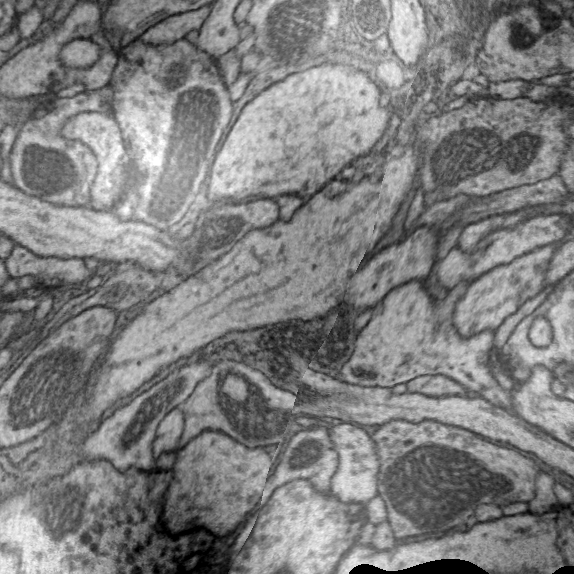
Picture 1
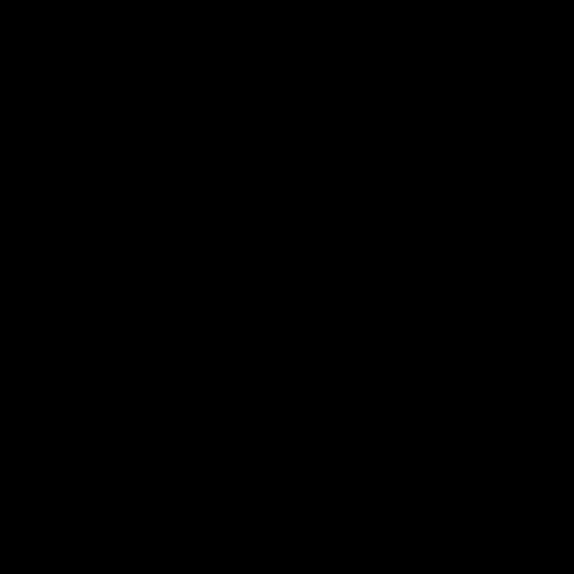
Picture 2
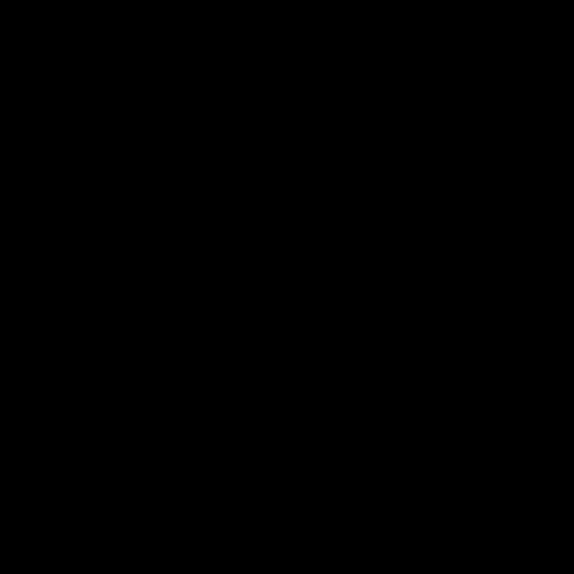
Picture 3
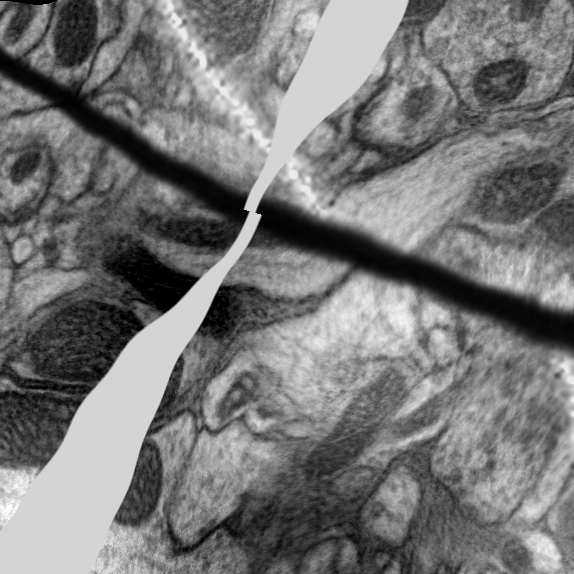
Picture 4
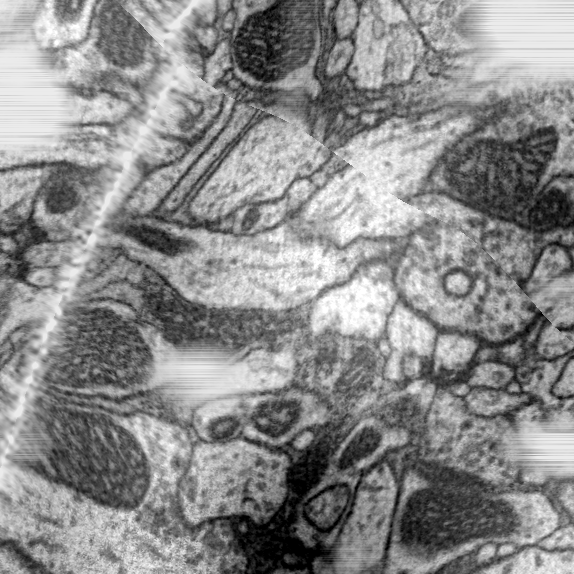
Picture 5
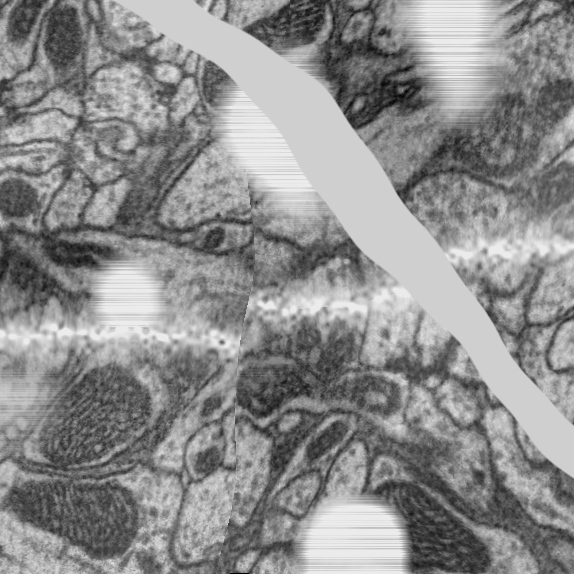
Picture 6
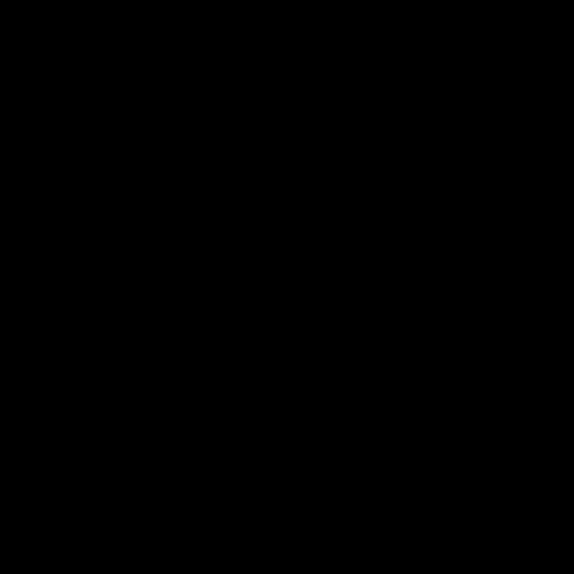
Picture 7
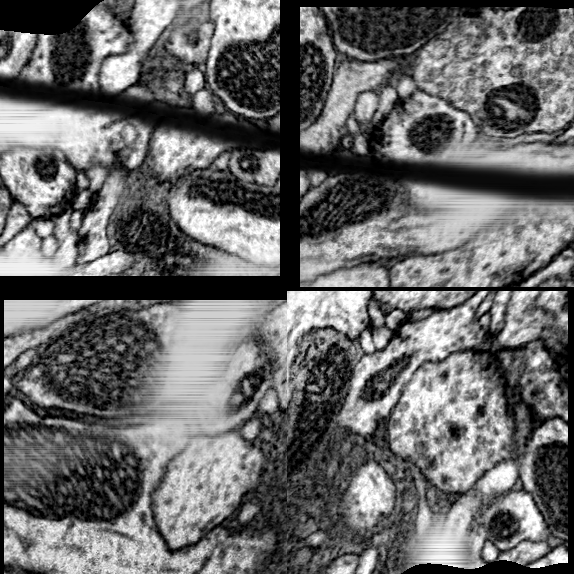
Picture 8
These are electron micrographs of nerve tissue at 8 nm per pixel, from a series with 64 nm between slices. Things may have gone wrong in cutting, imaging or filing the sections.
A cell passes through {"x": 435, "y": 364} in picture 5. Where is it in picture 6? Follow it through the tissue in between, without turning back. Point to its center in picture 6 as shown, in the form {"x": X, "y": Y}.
{"x": 435, "y": 335}

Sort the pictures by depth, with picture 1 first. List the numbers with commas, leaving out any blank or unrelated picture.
1, 6, 5, 4, 8

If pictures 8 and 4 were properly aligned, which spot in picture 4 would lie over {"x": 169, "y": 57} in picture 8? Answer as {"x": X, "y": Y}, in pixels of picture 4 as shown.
{"x": 147, "y": 44}

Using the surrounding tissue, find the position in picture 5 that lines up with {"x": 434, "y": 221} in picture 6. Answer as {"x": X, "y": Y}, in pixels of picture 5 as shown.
{"x": 443, "y": 262}

